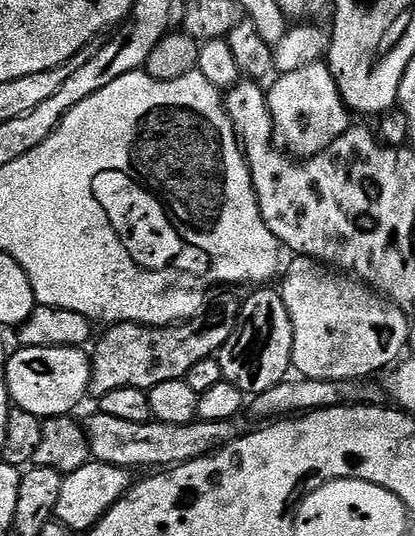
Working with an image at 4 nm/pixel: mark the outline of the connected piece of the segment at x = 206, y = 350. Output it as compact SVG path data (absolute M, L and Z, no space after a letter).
M231 294L219 298L219 307L208 318L196 316L173 326L142 326L136 322L117 322L106 327L107 330L94 343L95 351L90 351L92 399L98 400L117 388L137 388L152 390L165 380L186 379L193 364L218 355L222 346L229 340L239 317L240 299Z

